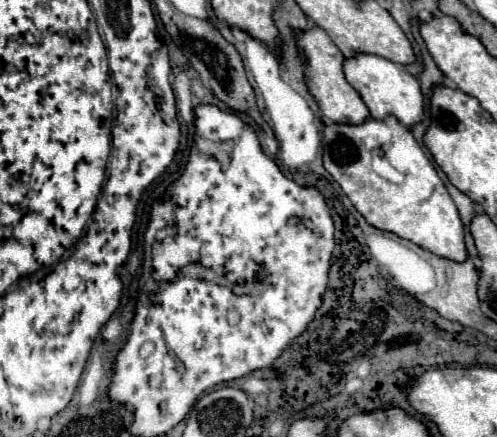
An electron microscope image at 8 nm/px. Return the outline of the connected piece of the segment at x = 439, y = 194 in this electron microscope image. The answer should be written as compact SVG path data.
M386 117L384 121L366 119L362 125L326 125L322 129L324 135L324 167L334 177L334 181L348 195L358 213L376 229L390 231L400 239L408 239L418 247L430 251L436 257L462 263L468 259L466 243L464 243L464 225L460 221L458 209L450 199L442 179L438 177L434 165L424 155L422 147L414 139L412 131L398 123L394 117Z

